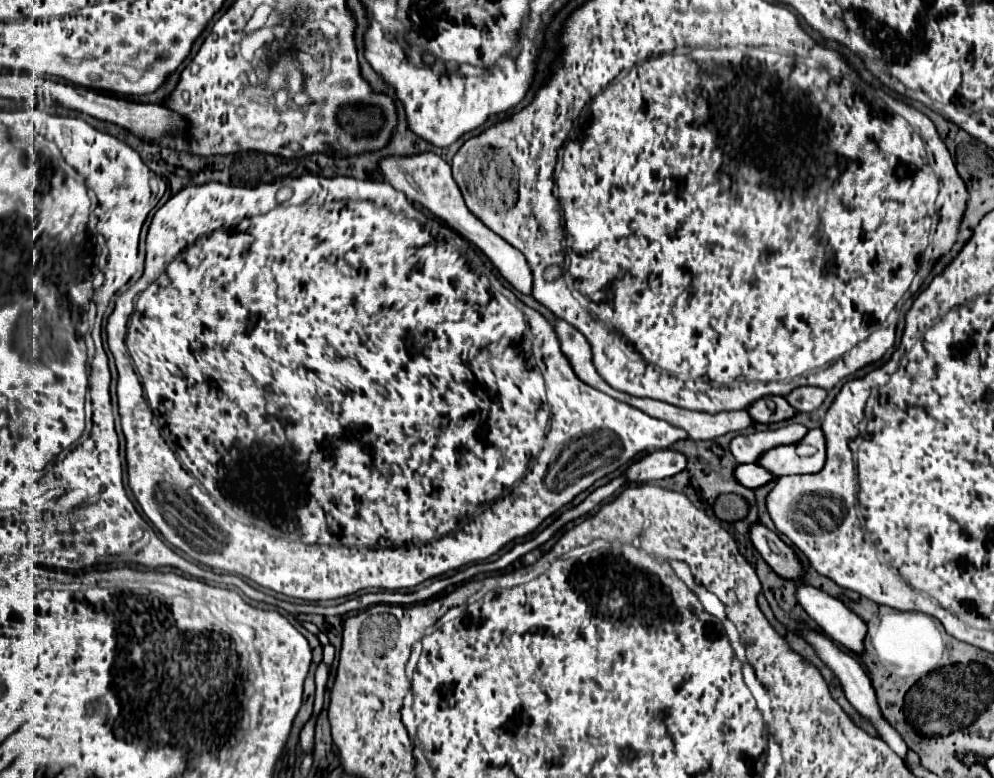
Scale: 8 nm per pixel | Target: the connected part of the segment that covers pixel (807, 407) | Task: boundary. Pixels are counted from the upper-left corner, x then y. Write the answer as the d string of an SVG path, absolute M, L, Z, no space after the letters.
M803 386L793 390L785 400L799 412L815 412L827 398L827 390L815 386Z

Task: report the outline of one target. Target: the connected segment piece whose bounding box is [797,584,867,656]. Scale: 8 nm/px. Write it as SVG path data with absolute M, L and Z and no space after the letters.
M805 584L797 586L797 600L803 610L817 622L817 626L839 646L855 656L865 654L863 640L867 634L867 624L841 600Z

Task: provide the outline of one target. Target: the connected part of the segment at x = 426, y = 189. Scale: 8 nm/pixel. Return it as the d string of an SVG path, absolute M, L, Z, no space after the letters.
M423 152L423 154L417 154L417 156L405 156L405 158L391 156L391 158L383 158L379 162L379 166L381 166L381 172L383 172L385 180L393 188L405 192L411 202L417 202L417 204L425 206L429 212L433 212L437 218L445 220L461 236L465 236L469 242L473 242L493 262L493 266L501 272L501 276L515 290L519 290L521 294L531 294L533 276L531 276L531 270L527 266L527 260L519 254L517 248L513 248L503 238L499 238L495 232L491 232L479 218L475 218L469 212L455 180L451 178L451 166L441 156L437 156L435 152Z

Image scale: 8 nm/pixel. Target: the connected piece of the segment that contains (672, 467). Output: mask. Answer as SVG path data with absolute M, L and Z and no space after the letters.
M655 450L653 454L647 454L643 460L631 464L625 476L631 482L663 480L679 474L681 470L685 470L685 466L687 466L685 454L675 450Z

